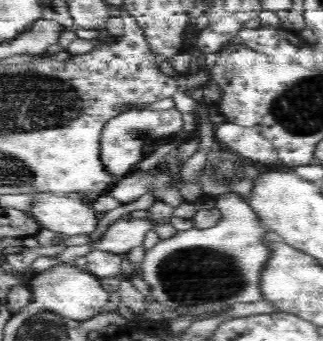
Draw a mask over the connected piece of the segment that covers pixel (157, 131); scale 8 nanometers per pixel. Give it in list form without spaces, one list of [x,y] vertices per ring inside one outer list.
[[[176,108],[122,112],[106,123],[101,134],[100,160],[106,172],[125,177],[133,173],[158,144],[183,131],[183,116]]]

